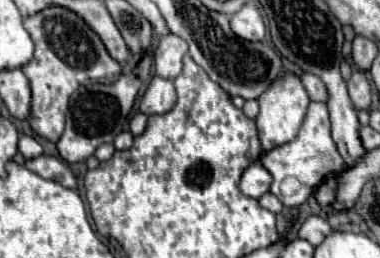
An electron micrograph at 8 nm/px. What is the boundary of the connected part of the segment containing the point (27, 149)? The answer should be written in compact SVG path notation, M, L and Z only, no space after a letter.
M21 136L21 138L19 138L19 152L29 160L29 158L41 156L41 154L43 154L43 148L41 148L41 144L39 144L35 138L31 138L31 136Z

